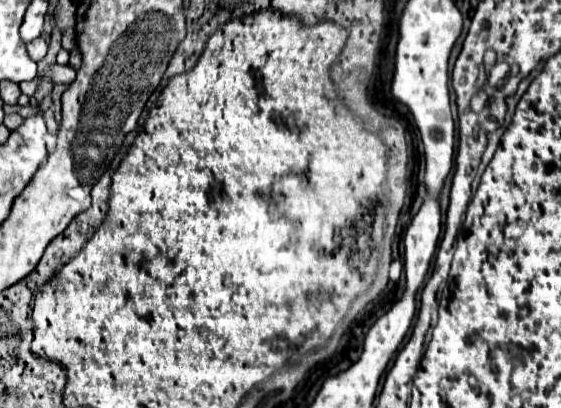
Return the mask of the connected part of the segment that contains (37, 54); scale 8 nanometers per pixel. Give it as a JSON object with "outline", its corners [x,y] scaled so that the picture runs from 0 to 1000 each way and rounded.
{"outline":[[[64,93],[64,98],[57,98],[57,103],[46,108],[46,123],[50,123],[53,142],[57,142],[61,152],[68,152],[68,147],[75,147],[75,142],[82,137],[82,127],[86,127],[86,108],[82,108],[78,93]]]}

